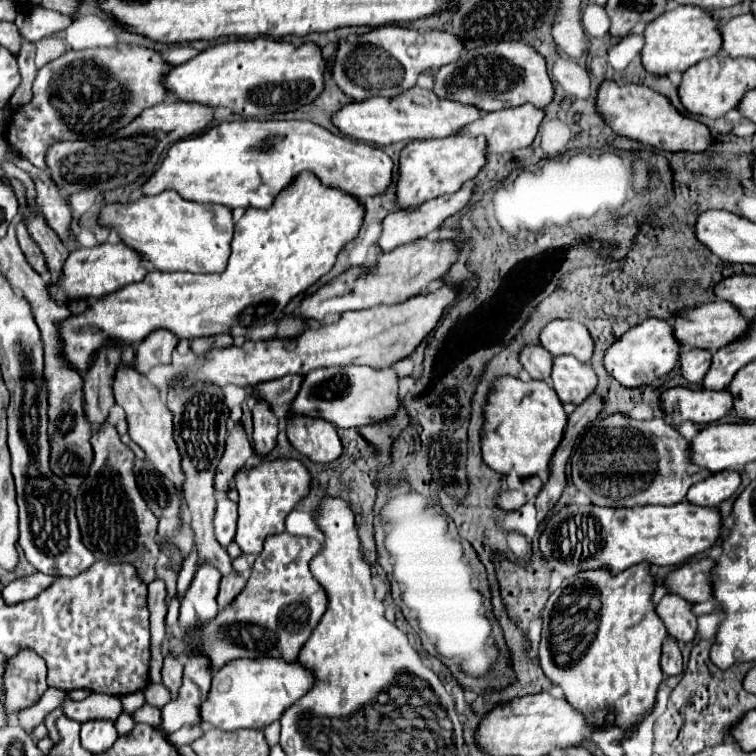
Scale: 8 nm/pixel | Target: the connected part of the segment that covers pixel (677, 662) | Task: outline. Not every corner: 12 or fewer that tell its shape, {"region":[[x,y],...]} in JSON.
{"region":[[671,638],[663,644],[661,670],[667,676],[683,672],[679,644]]}

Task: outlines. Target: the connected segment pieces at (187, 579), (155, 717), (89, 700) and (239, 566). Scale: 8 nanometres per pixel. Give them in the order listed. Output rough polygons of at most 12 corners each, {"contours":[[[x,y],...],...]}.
{"contours":[[[196,550],[185,558],[177,580],[182,598],[198,570]],[[143,704],[133,712],[135,722],[153,726],[167,738],[161,730],[161,710]],[[91,694],[63,698],[63,714],[77,722],[117,720],[117,696]],[[247,556],[233,560],[233,572],[249,578],[251,568]]]}

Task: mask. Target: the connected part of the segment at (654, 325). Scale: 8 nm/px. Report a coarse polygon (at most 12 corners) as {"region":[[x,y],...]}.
{"region":[[649,318],[605,352],[625,388],[673,370],[681,344],[665,320]]}

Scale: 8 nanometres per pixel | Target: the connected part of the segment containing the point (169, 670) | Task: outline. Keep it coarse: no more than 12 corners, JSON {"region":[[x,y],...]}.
{"region":[[163,648],[163,684],[173,698],[181,686],[183,662]]}

